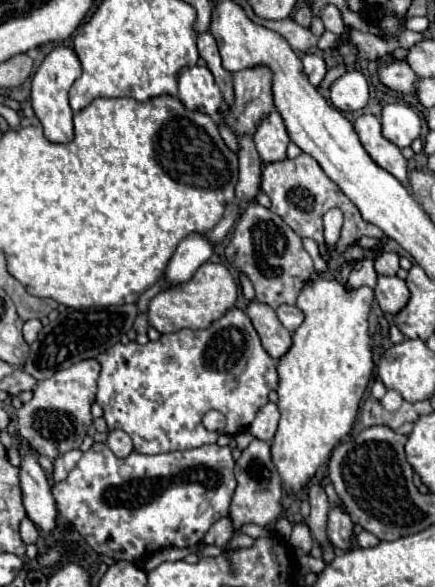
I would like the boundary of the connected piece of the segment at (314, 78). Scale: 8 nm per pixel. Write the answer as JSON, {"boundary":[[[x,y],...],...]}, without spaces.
{"boundary":[[[304,53],[302,55],[302,63],[304,63],[304,73],[308,75],[308,81],[314,87],[318,87],[322,77],[326,75],[326,63],[324,63],[324,59],[320,55],[316,55],[316,53]]]}

